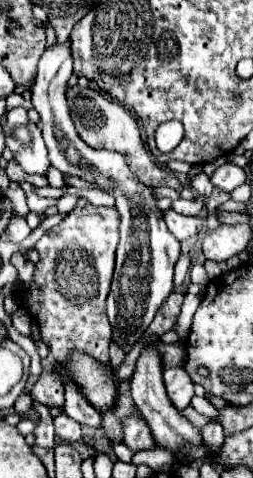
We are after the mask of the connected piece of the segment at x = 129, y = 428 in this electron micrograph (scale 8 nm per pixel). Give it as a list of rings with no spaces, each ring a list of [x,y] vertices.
[[[138,413],[124,419],[124,441],[132,451],[156,449],[152,433],[148,431],[148,425],[144,423],[144,419]]]

